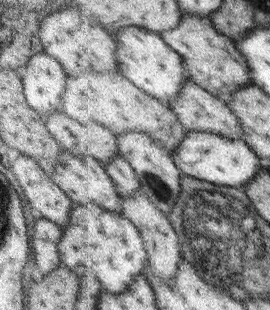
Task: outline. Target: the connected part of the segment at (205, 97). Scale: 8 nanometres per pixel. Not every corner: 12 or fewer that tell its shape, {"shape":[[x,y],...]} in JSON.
{"shape":[[190,78],[169,105],[188,132],[243,140],[226,99]]}

